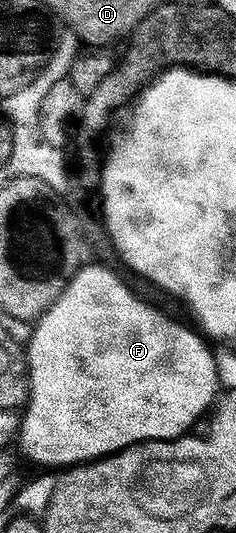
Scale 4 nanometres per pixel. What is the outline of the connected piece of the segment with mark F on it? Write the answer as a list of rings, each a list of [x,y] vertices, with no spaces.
[[[89,264],[74,273],[58,301],[38,317],[30,345],[24,348],[28,399],[20,416],[16,444],[38,464],[73,466],[109,456],[142,440],[172,440],[193,429],[194,419],[216,400],[214,387],[220,384],[216,356],[210,353],[211,345],[205,337],[142,300],[112,269]]]

